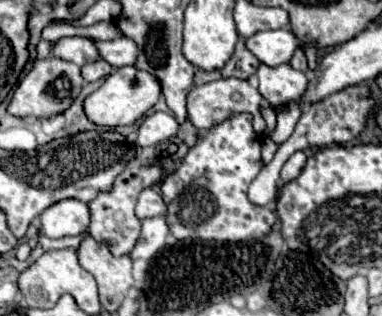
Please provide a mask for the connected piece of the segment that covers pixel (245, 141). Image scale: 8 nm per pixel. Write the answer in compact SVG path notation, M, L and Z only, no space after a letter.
M241 113L209 129L205 135L197 139L197 145L189 149L181 167L175 173L167 175L161 183L161 193L169 207L167 221L171 233L177 239L189 237L189 239L215 239L215 241L251 241L267 235L271 231L271 225L275 223L275 215L267 209L257 209L255 205L249 205L247 199L247 187L257 177L261 167L263 167L261 143L257 133L253 131L253 115Z

